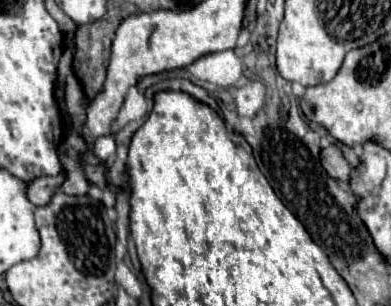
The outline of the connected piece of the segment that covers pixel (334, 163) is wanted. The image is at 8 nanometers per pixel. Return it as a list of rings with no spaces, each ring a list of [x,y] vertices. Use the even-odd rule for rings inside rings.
[[[326,146],[320,154],[320,162],[322,162],[322,168],[328,172],[330,178],[336,178],[336,180],[342,180],[342,182],[350,180],[352,166],[344,160],[340,148]]]

